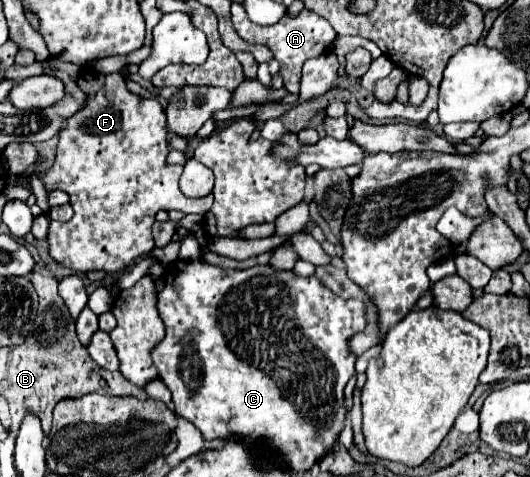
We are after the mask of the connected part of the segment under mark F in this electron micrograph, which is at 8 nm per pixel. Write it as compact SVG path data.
M117 74L105 76L105 86L89 98L87 110L75 114L67 122L67 130L61 130L55 164L45 172L43 186L47 192L63 190L69 194L69 204L75 214L65 224L51 220L49 224L49 254L57 264L71 268L77 274L87 270L105 270L109 274L119 274L129 262L149 254L153 250L151 226L159 210L179 210L185 214L205 214L210 210L214 198L212 193L197 200L181 194L177 180L183 166L167 164L169 142L165 112L157 100L145 100L131 94Z

